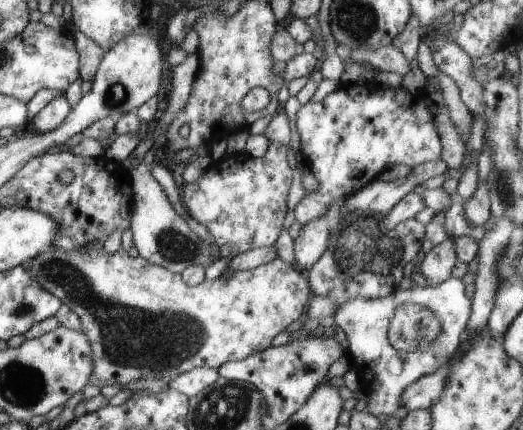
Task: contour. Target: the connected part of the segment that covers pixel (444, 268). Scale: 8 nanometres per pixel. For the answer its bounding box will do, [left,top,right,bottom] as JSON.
[417,239,456,286]

